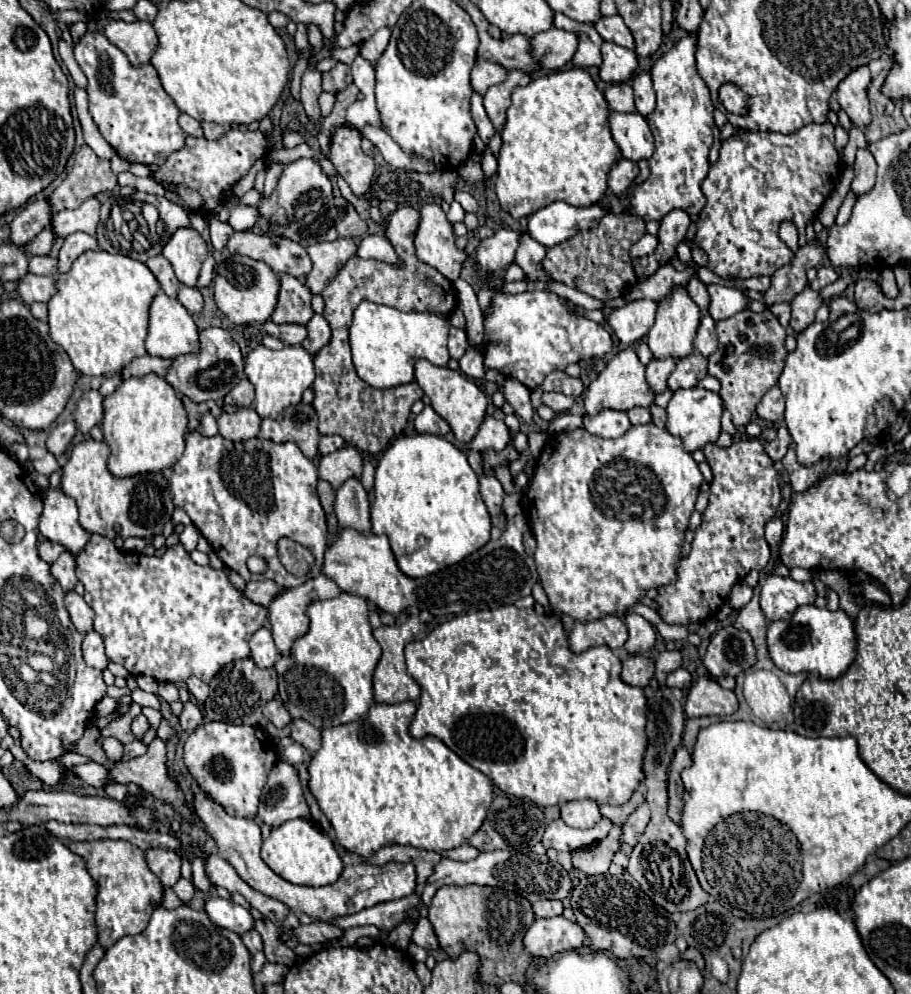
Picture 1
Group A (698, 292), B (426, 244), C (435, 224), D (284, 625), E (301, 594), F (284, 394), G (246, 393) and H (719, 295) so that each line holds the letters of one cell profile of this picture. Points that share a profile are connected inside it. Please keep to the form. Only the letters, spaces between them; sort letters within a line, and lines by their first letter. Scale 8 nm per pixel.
A
B C
D E
F
G
H

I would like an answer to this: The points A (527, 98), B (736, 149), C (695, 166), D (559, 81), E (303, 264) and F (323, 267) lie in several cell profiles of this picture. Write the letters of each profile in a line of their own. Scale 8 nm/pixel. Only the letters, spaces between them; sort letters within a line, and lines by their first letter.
A D
B
C
E
F

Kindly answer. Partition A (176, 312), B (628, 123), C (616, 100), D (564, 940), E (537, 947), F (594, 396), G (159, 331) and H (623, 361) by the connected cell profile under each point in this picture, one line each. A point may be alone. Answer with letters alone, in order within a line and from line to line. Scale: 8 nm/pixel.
A G
B
C
D E
F H

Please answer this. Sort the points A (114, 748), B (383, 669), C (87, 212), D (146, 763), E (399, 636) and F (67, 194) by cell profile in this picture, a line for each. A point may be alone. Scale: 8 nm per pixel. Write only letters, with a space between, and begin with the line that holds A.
A
B E
C
D
F

